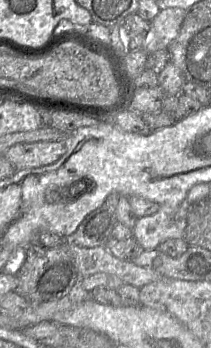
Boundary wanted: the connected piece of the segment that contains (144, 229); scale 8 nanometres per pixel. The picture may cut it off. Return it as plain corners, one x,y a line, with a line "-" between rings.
185,202
180,206
161,205
155,214
138,218
132,237
144,250
155,250
167,239
183,238
187,211

